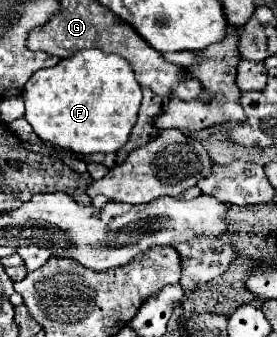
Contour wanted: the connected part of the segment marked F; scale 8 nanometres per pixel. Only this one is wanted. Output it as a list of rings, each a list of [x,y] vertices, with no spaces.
[[[86,49],[70,59],[62,59],[56,67],[36,71],[24,85],[22,99],[26,103],[24,117],[42,141],[84,155],[116,153],[130,139],[142,89],[126,59]]]

